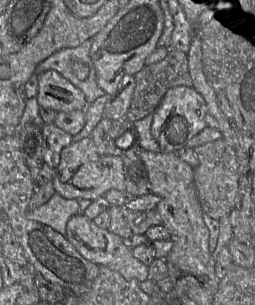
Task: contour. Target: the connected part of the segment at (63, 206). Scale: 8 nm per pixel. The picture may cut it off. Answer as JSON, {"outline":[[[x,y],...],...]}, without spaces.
{"outline":[[[55,193],[45,204],[29,210],[26,218],[47,225],[65,236],[68,220],[79,213],[78,199],[66,199]]]}

